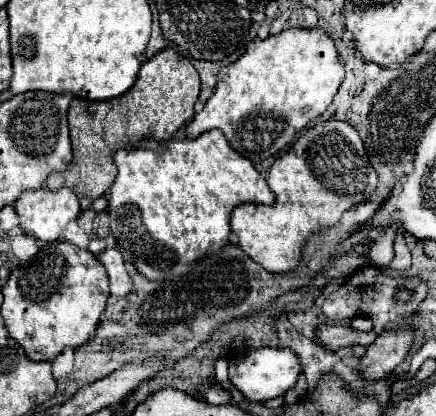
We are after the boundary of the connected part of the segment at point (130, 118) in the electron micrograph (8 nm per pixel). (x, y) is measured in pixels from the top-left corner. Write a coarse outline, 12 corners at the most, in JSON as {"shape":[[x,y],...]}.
{"shape":[[173,49],[107,101],[73,99],[73,161],[51,173],[87,209],[115,149],[167,141],[193,117],[199,73]]}

